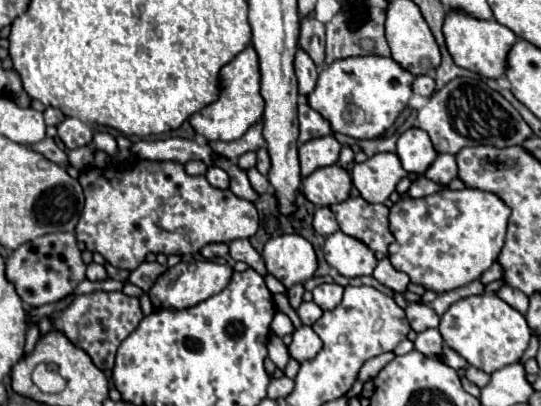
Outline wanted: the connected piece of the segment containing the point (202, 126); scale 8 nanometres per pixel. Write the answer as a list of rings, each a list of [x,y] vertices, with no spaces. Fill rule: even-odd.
[[[252,46],[242,50],[230,64],[220,72],[220,98],[206,108],[192,114],[192,128],[206,140],[238,140],[252,124],[256,124],[264,114],[264,98],[260,96],[260,68],[258,54]]]

